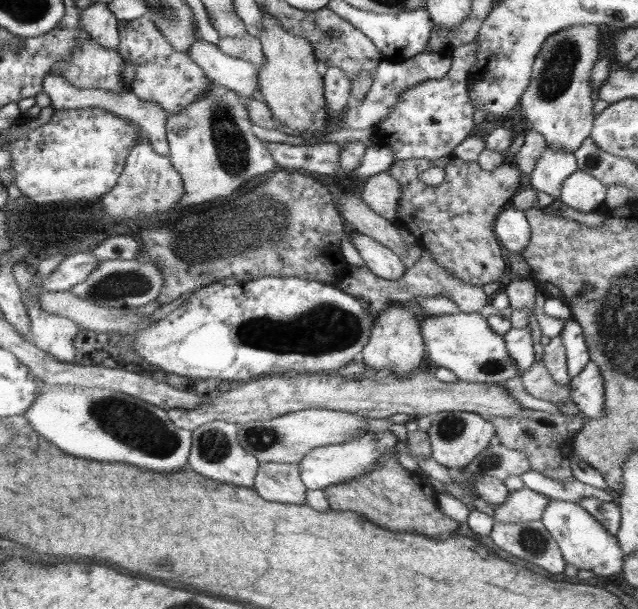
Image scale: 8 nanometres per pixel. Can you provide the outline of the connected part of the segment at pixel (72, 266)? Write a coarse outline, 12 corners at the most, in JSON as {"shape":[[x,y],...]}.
{"shape":[[91,252],[66,257],[38,286],[44,292],[70,291],[99,262]]}

